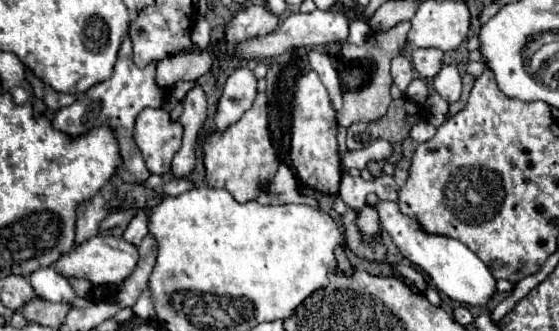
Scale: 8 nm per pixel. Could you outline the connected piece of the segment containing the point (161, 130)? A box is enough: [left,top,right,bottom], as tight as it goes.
[135,109,181,173]

